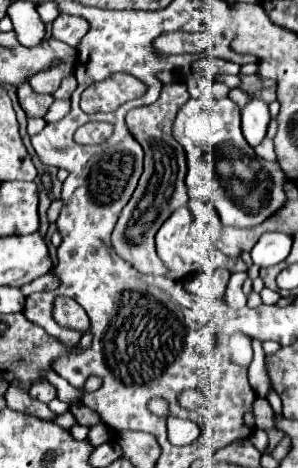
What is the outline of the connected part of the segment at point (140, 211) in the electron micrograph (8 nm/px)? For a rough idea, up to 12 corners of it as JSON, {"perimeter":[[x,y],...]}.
{"perimeter":[[164,84],[126,114],[144,148],[138,188],[112,248],[140,274],[166,274],[154,236],[188,202],[186,152],[172,136],[190,96]]}

